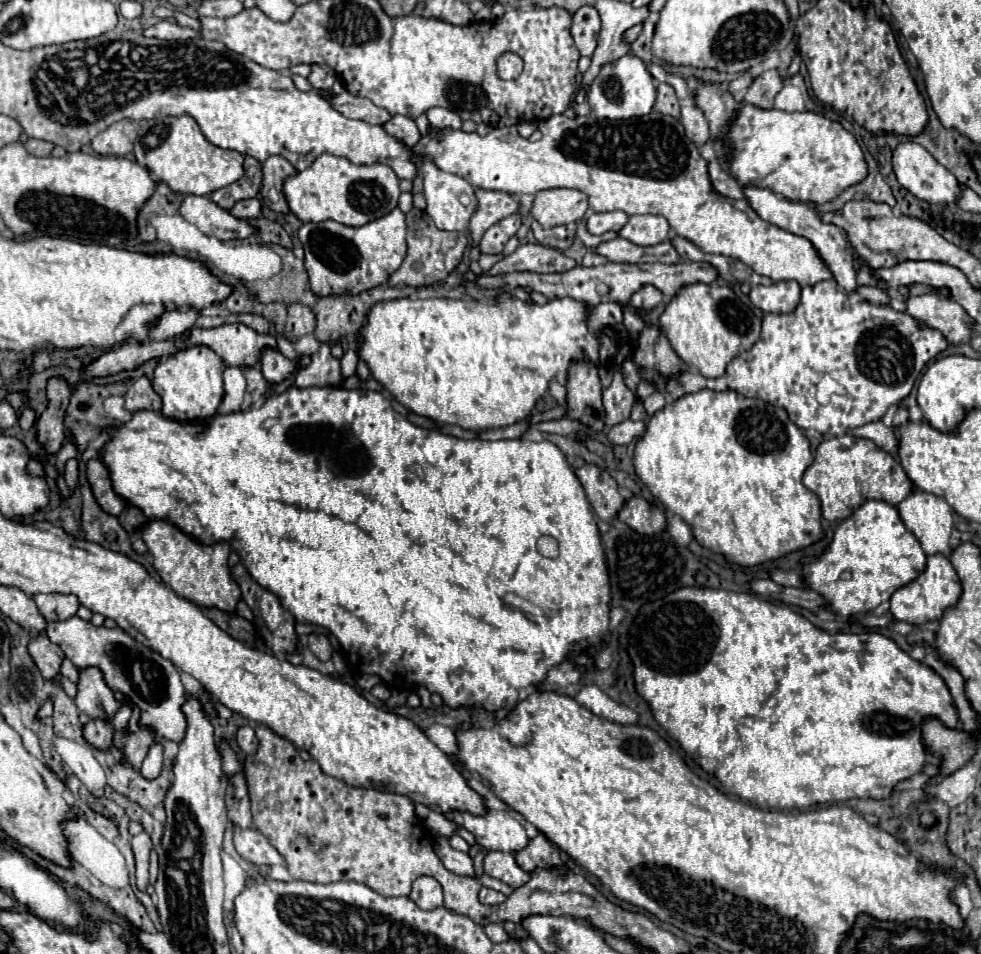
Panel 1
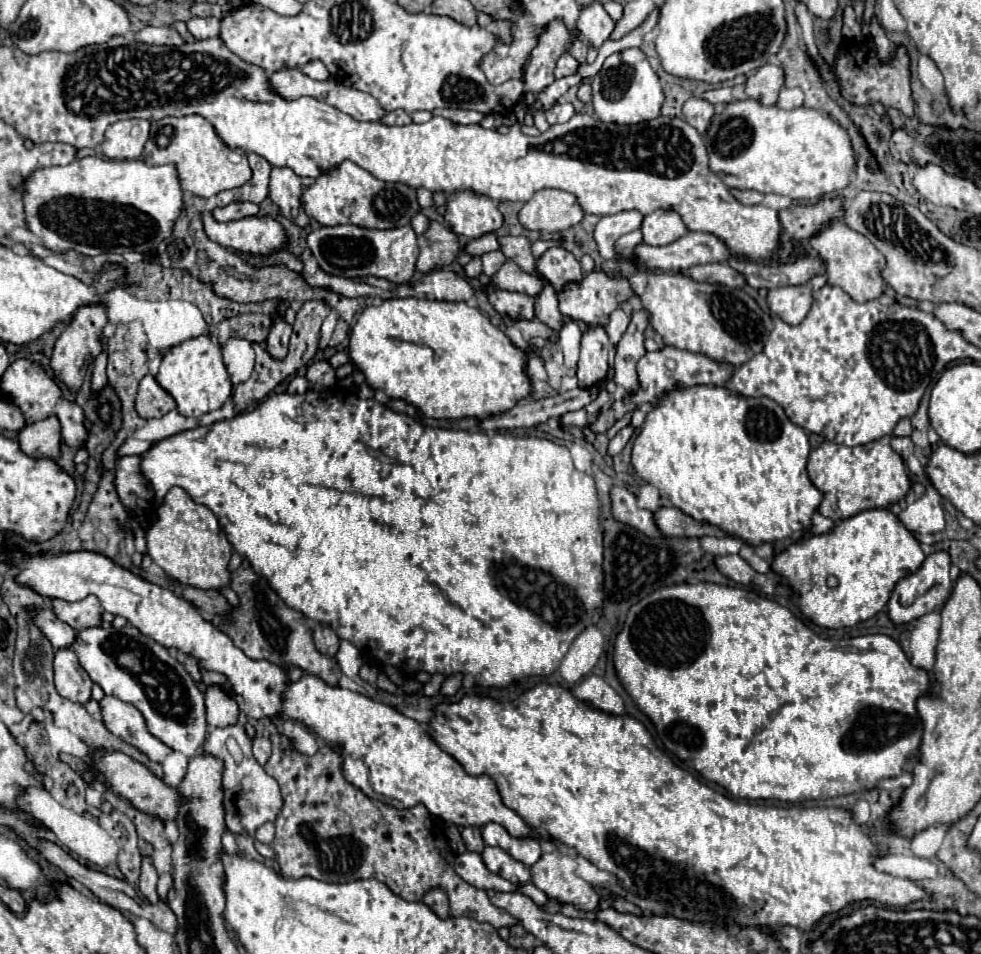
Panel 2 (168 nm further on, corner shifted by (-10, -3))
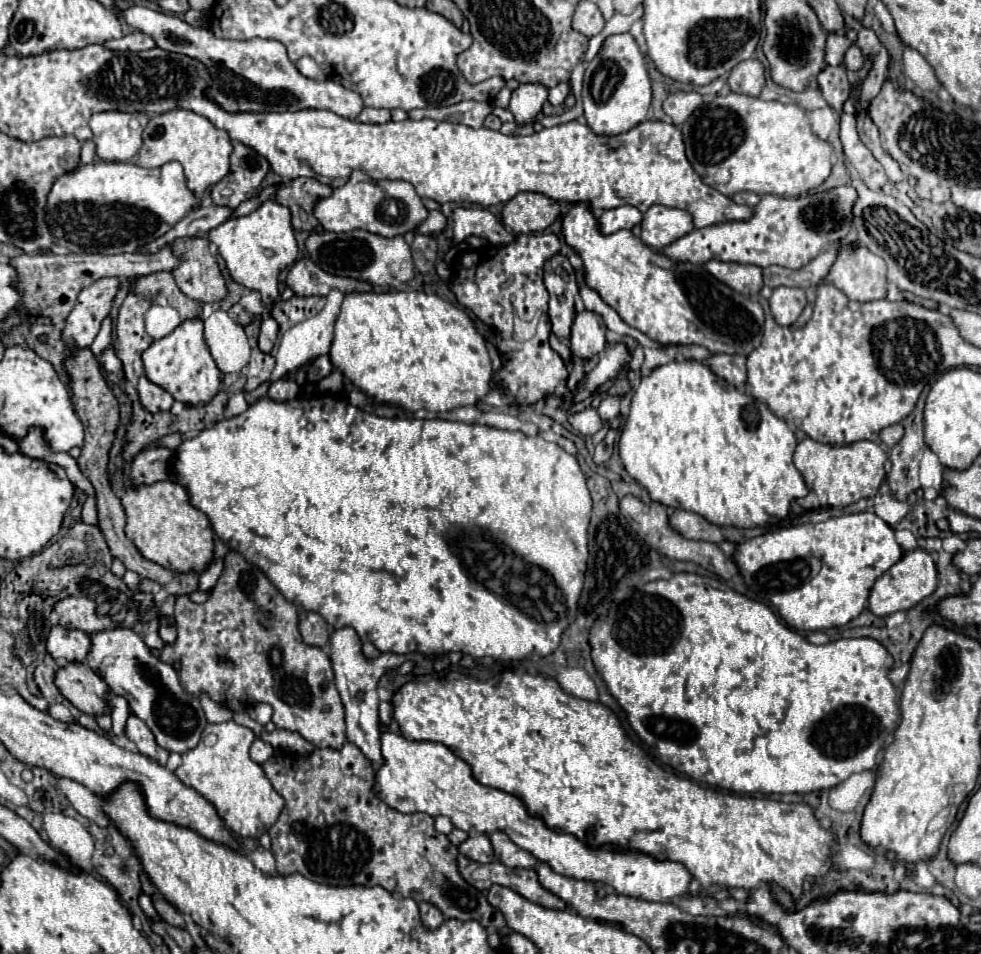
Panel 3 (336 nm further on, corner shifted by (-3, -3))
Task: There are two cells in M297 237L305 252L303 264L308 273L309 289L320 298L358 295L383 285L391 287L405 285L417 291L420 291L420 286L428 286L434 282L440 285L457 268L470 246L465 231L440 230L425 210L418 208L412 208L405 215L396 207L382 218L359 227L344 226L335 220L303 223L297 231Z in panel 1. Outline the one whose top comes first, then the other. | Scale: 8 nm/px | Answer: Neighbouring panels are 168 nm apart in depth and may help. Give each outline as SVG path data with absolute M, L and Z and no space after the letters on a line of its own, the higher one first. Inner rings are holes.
M398 207L359 227L344 226L335 220L303 223L297 237L305 252L303 264L308 273L309 289L315 296L327 298L358 295L387 285L407 254L406 234L405 214Z
M412 208L405 215L405 222L407 226L407 254L400 268L388 279L387 285L391 287L405 285L417 291L420 291L420 286L428 286L428 284L434 284L434 282L440 285L457 268L456 266L460 264L465 251L468 251L470 243L467 233L465 231L438 229L425 210L419 210L418 208Z

